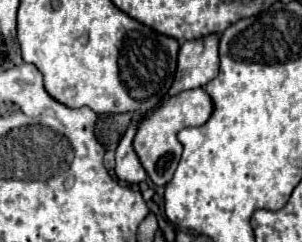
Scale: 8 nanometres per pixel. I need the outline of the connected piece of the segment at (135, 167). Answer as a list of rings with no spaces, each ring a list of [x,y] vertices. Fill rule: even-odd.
[[[134,121],[130,125],[130,129],[120,139],[118,149],[116,149],[116,167],[114,167],[114,171],[116,171],[118,179],[122,179],[126,183],[140,183],[140,181],[146,179],[146,171],[140,165],[140,161],[138,161],[134,149],[132,149],[132,139],[134,139],[136,127],[138,127],[138,121]]]

